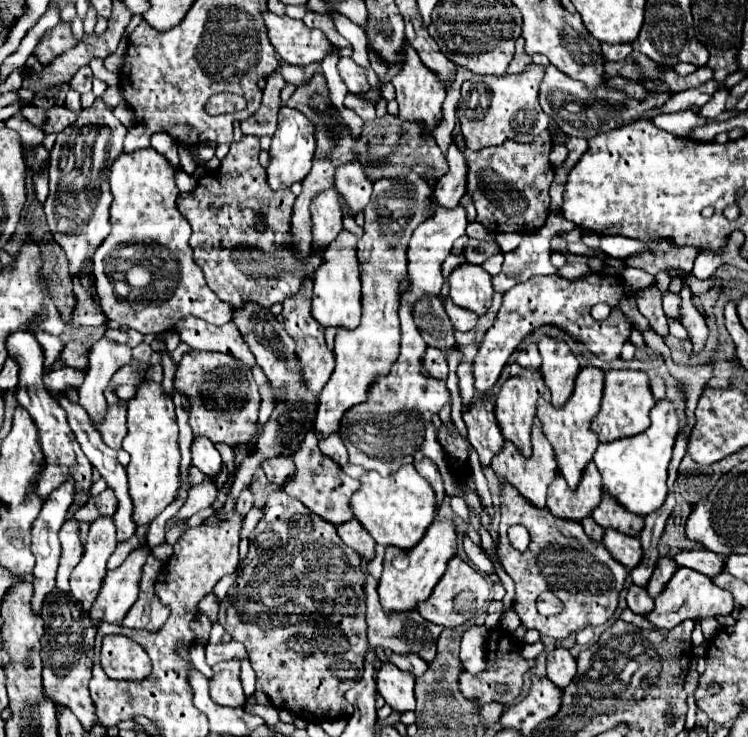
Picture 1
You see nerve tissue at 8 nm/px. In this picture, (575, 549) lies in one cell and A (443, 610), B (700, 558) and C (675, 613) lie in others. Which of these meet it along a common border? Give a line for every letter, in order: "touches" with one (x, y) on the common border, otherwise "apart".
A: apart
B: apart
C: apart

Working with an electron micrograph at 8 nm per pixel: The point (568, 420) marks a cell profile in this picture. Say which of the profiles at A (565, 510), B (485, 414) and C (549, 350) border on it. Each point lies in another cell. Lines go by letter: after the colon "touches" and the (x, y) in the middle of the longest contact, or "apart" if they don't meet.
A: touches (578, 481)
B: apart
C: touches (570, 393)

